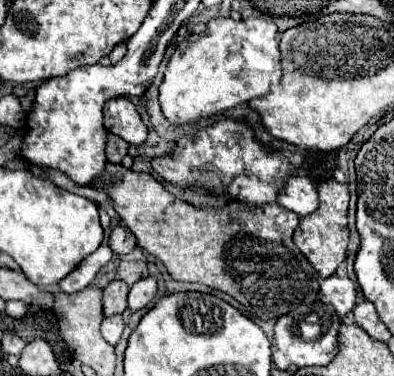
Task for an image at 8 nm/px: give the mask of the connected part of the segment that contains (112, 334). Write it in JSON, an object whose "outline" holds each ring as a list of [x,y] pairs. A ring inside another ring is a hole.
{"outline":[[[111,315],[111,317],[105,317],[101,321],[101,335],[105,337],[107,343],[117,345],[121,333],[123,333],[123,319],[121,319],[121,315]]]}

